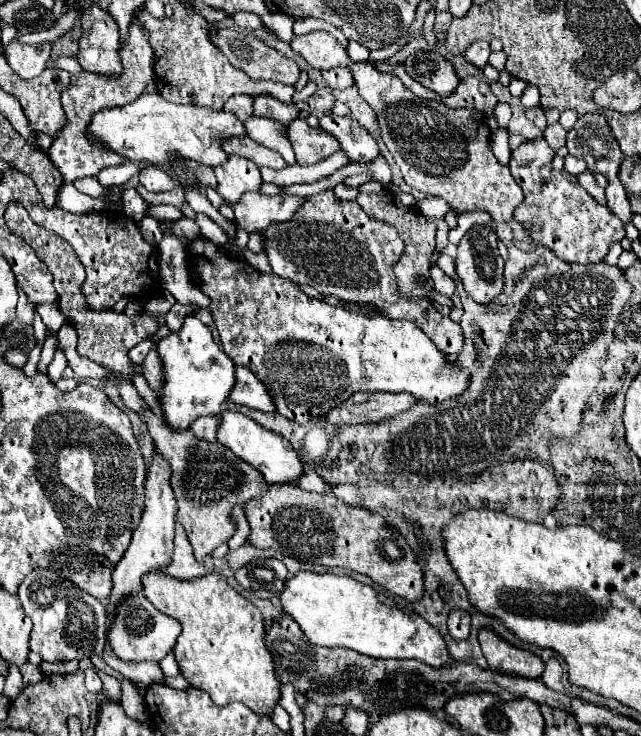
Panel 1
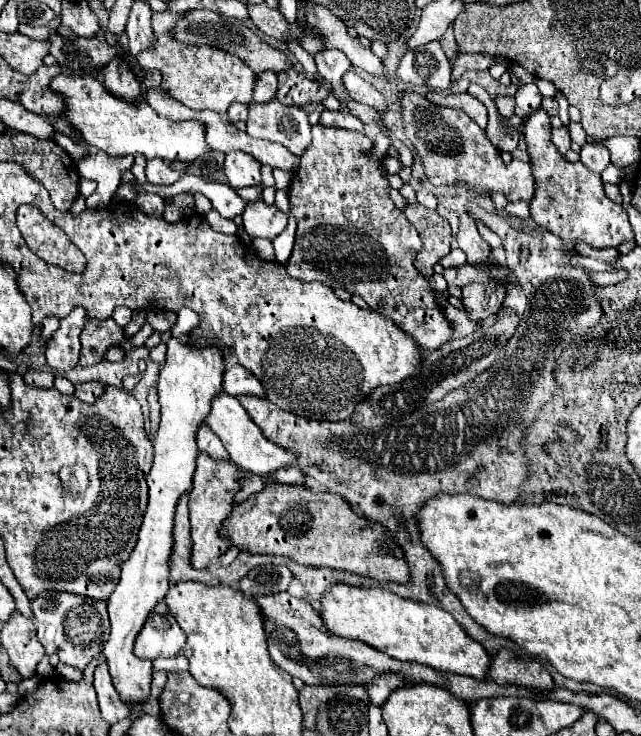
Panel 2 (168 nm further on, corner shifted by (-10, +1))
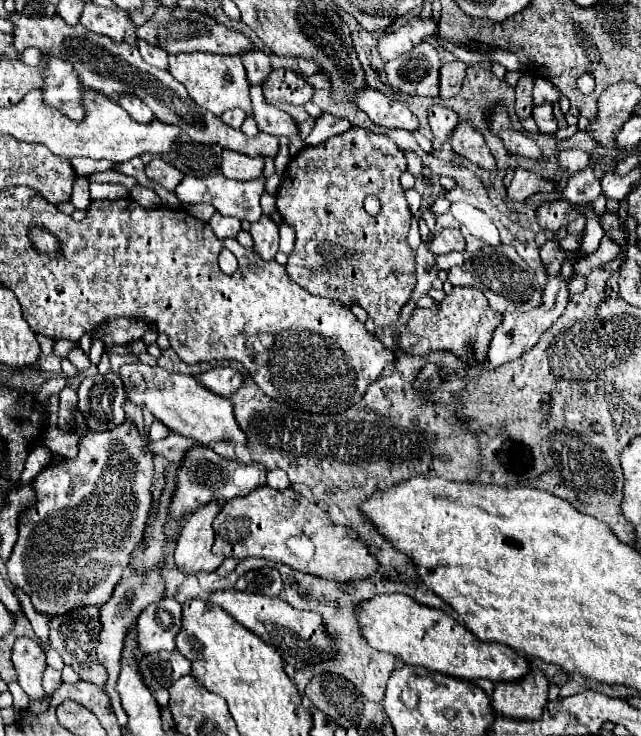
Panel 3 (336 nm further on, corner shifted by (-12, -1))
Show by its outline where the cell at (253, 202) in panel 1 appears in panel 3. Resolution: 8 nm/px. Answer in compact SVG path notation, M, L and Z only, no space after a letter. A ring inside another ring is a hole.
M262 215L260 221L252 223L250 235L254 239L252 249L264 259L270 261L278 253L278 227L270 221L270 217Z

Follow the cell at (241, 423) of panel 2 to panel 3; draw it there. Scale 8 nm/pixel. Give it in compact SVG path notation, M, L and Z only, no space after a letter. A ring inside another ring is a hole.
M130 363L120 367L120 379L124 381L126 397L140 407L146 407L156 419L166 423L170 431L180 433L184 437L190 437L198 443L216 443L216 441L232 441L246 445L244 433L240 431L234 415L232 415L232 403L228 397L218 397L196 377L180 375L180 373L168 373L162 367L150 367L142 363Z

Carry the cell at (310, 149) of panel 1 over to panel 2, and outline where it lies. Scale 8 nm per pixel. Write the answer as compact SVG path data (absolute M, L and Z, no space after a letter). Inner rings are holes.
M320 123L312 125L312 143L302 155L302 169L294 173L288 191L290 213L296 217L298 229L286 271L298 281L320 281L332 289L346 289L352 295L360 295L370 305L370 309L390 317L424 349L434 351L452 339L454 329L438 305L430 289L430 281L418 277L412 265L422 249L422 241L418 231L390 201L388 181L382 175L382 165L378 161L366 159L366 151L370 149L372 141L362 133L350 133L346 129L326 127Z

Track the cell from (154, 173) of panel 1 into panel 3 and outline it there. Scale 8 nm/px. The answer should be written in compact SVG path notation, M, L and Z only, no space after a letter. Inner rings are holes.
M154 157L146 167L144 173L148 175L148 179L152 179L154 183L162 185L168 191L174 191L178 187L178 183L184 179L184 173L178 171L174 165L162 161L160 157Z

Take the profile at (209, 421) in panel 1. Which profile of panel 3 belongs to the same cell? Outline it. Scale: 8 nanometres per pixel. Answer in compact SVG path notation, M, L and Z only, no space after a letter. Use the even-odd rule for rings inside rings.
M168 435L164 441L150 441L148 449L152 455L162 455L166 457L170 463L180 463L180 459L184 457L184 451L188 447L194 447L196 443L192 443L192 439L184 439L182 435Z

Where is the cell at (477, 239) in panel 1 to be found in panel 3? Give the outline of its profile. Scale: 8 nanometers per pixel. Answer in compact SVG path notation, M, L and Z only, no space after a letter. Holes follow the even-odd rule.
M454 287L440 303L438 311L416 309L408 323L398 327L396 345L404 353L426 355L430 351L452 351L456 357L466 361L470 367L484 365L488 345L492 341L494 329L502 323L502 315L488 307L488 301L478 289L458 289Z

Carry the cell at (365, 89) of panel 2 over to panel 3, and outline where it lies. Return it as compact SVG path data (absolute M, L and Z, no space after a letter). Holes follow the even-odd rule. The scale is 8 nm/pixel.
M378 89L364 91L364 95L360 95L358 107L370 117L374 125L380 125L386 129L406 129L406 131L418 129L418 119L408 109L408 105L404 101L388 99Z

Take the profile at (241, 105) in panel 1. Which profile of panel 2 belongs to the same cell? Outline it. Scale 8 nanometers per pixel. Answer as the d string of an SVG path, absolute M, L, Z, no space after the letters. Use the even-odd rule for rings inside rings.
M234 103L230 109L228 109L228 119L236 119L236 121L246 121L248 117L248 105L244 103Z

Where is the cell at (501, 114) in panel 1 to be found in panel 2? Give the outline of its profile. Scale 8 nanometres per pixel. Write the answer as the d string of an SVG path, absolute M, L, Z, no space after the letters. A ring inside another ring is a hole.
M534 83L520 87L518 93L516 93L516 115L524 117L524 115L534 113L540 107L540 99L542 97L540 97L538 87Z

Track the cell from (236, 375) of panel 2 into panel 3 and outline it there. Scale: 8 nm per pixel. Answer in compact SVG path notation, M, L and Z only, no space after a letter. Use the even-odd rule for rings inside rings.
M216 367L216 369L204 371L198 377L198 381L208 391L214 391L216 395L228 397L228 395L232 395L232 391L236 391L236 387L240 387L242 375L236 369L232 369L232 367Z

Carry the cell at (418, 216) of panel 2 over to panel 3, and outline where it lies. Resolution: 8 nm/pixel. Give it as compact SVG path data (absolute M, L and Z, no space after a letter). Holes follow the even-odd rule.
M444 229L430 241L430 251L434 251L436 255L450 253L452 249L464 251L464 247L466 247L466 241L458 229Z

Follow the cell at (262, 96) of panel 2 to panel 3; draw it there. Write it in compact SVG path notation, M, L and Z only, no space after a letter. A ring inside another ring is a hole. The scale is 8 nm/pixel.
M248 49L240 53L240 59L246 67L246 75L250 83L262 83L268 77L268 71L272 69L268 55L260 49Z

